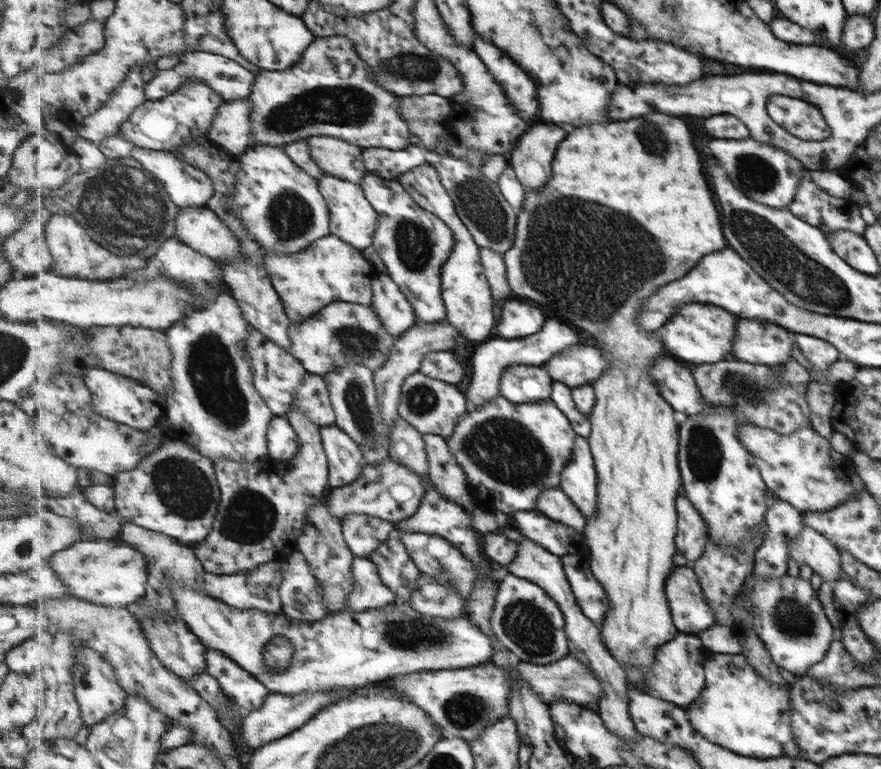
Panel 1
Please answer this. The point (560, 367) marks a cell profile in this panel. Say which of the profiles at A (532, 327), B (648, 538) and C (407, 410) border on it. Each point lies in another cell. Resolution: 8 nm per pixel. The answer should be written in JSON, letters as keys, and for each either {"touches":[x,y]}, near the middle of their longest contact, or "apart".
{"A":"apart","B":{"touches":[608,361]},"C":"apart"}

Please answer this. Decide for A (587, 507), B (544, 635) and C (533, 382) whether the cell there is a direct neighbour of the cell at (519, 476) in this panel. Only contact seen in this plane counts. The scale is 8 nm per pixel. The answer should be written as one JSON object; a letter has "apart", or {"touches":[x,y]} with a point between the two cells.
{"A":{"touches":[569,461]},"B":"apart","C":{"touches":[523,402]}}

